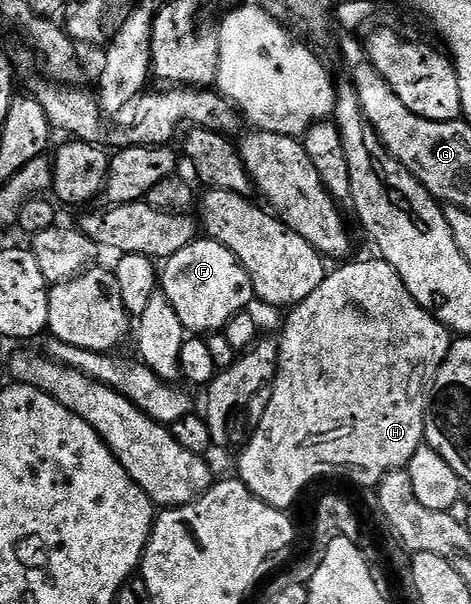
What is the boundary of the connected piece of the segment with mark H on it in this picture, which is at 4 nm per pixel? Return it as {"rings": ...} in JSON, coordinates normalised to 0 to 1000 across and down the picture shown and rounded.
{"rings":[[[811,425],[779,429],[773,435],[730,434],[713,449],[705,447],[639,498],[628,508],[616,510],[609,536],[601,541],[601,556],[588,561],[592,571],[592,609],[584,613],[584,632],[573,636],[571,652],[565,656],[567,674],[558,685],[548,689],[541,715],[524,733],[524,742],[507,753],[505,791],[554,829],[563,829],[575,839],[618,843],[626,825],[658,803],[667,793],[684,786],[722,786],[728,793],[747,793],[762,806],[803,808],[828,780],[854,780],[870,767],[877,750],[900,738],[902,690],[911,666],[911,642],[924,632],[924,621],[932,616],[932,606],[949,594],[949,586],[962,566],[960,550],[936,531],[928,531],[883,495],[873,490],[868,478],[860,478],[860,465]]]}

